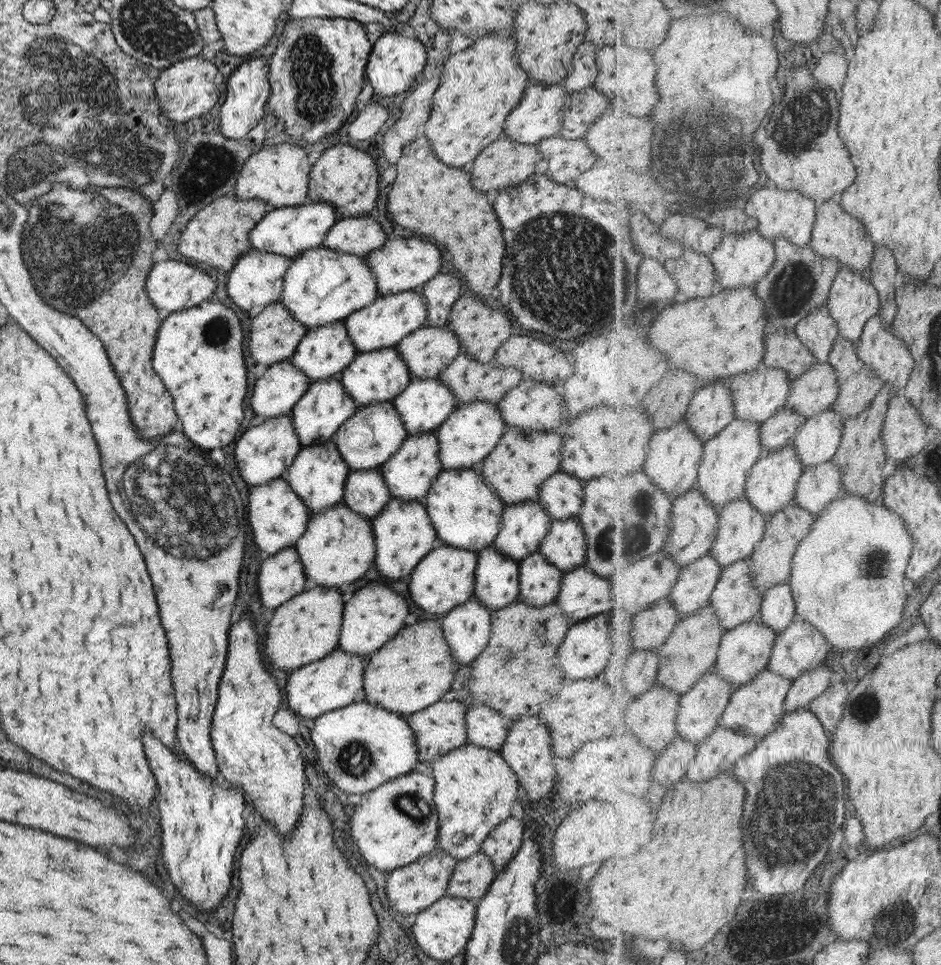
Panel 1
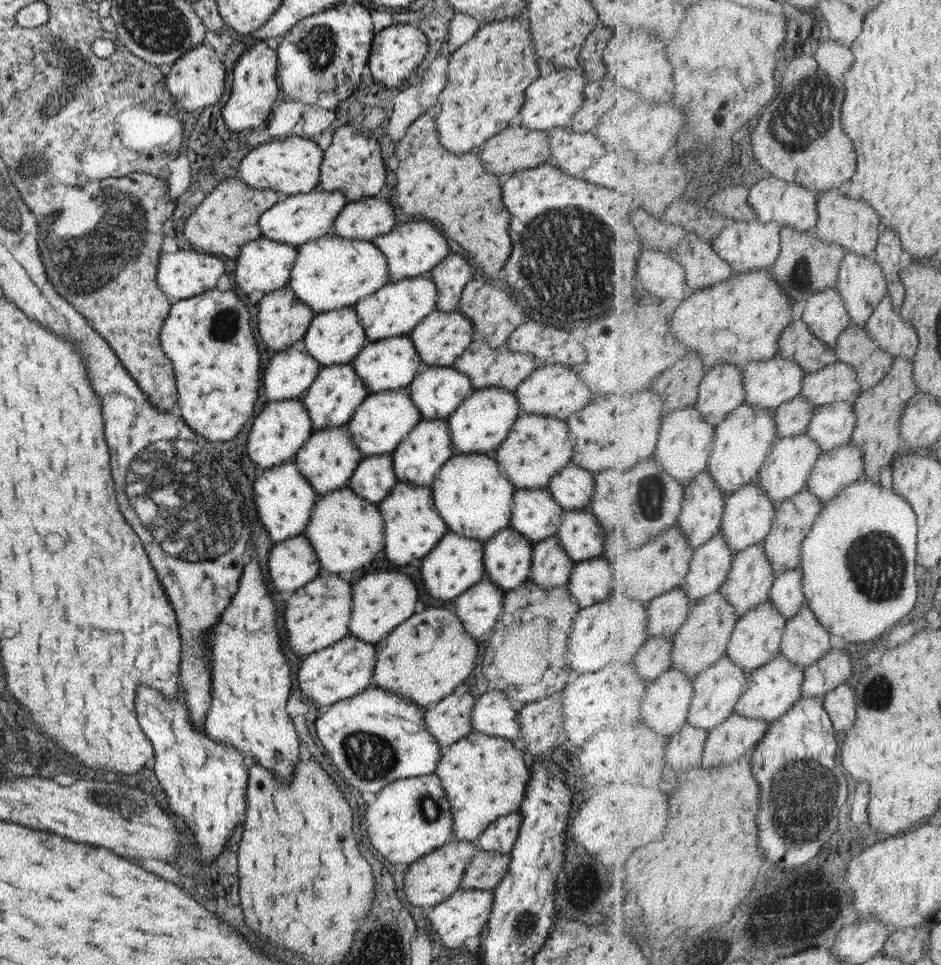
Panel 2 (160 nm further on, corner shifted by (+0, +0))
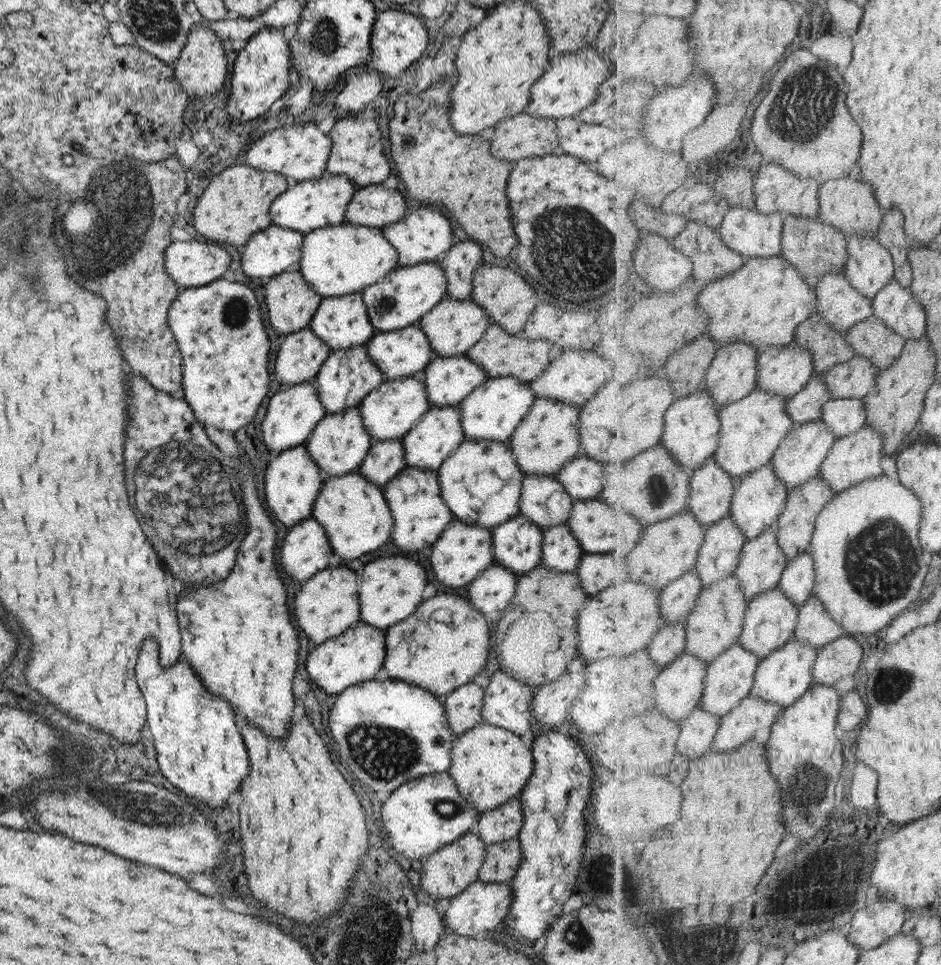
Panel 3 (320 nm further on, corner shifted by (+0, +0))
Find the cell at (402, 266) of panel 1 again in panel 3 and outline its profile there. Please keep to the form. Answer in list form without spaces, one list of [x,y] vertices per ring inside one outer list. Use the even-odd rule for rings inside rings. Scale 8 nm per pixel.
[[[423,206],[413,209],[395,224],[389,224],[381,229],[383,238],[395,248],[399,268],[407,268],[420,262],[437,261],[452,246],[451,226],[449,218],[445,218],[440,208]]]

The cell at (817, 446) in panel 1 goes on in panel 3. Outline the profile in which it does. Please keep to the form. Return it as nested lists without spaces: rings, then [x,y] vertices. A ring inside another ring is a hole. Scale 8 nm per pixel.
[[[831,399],[825,403],[820,420],[841,438],[867,424],[868,410],[864,399]]]

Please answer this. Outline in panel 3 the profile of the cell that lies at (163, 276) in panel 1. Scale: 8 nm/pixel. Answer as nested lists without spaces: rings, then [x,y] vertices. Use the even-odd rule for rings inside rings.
[[[172,242],[164,251],[167,276],[177,289],[201,287],[221,279],[231,256],[221,245],[197,242]]]

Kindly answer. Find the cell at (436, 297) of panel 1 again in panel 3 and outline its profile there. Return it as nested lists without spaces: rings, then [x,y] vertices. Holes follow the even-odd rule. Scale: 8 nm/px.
[[[472,240],[452,244],[437,260],[445,276],[447,296],[455,300],[469,298],[473,274],[482,260],[481,248]]]

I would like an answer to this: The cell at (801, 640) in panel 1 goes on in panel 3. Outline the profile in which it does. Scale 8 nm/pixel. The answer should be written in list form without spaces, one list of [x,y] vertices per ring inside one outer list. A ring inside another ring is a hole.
[[[815,594],[800,607],[800,620],[794,638],[803,643],[815,645],[818,650],[839,637],[847,634],[839,621],[825,608],[821,599]]]

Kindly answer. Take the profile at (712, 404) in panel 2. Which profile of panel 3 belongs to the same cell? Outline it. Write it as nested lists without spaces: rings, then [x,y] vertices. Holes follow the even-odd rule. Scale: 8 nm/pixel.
[[[745,342],[721,347],[709,367],[706,384],[719,409],[749,396],[758,386],[761,352]]]

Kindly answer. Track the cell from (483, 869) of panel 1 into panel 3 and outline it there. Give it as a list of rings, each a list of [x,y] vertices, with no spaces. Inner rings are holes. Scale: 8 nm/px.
[[[517,837],[487,845],[478,880],[484,883],[509,881],[520,862],[521,851]]]

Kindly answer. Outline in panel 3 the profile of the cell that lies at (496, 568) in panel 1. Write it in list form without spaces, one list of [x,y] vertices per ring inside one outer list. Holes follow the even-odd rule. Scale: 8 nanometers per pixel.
[[[515,515],[493,528],[495,564],[519,577],[540,564],[542,531],[523,515]]]

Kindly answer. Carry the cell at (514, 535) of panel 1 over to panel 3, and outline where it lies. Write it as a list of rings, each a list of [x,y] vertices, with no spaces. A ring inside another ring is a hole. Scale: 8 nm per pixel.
[[[554,475],[522,478],[518,514],[541,530],[567,522],[572,502]]]

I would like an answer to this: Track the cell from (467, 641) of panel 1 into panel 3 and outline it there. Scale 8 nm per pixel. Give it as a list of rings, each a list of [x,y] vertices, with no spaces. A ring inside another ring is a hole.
[[[493,562],[467,585],[465,598],[475,610],[493,619],[515,594],[516,579],[509,569]]]

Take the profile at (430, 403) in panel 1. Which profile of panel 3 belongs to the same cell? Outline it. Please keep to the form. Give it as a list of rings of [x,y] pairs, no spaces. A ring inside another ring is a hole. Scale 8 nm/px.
[[[465,355],[433,357],[421,371],[429,406],[456,406],[476,386],[483,384],[485,371]]]

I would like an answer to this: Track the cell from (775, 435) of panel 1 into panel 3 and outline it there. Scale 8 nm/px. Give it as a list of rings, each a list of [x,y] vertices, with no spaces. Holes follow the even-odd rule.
[[[815,372],[805,388],[788,399],[788,413],[796,424],[807,424],[822,418],[826,402],[832,399],[825,373]]]

